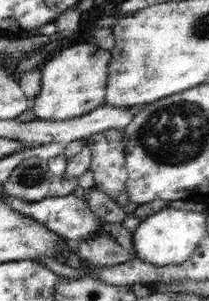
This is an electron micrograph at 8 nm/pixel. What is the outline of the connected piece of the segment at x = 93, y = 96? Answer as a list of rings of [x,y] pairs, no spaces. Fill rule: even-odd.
[[[80,43],[64,47],[44,62],[39,69],[42,89],[31,101],[31,111],[35,119],[48,121],[68,121],[70,118],[90,113],[93,109],[105,106],[106,87],[109,76],[108,63],[112,53],[106,53],[99,47],[90,54],[90,43]]]

